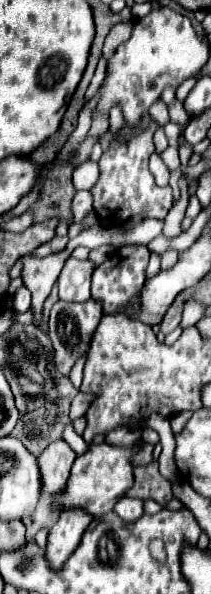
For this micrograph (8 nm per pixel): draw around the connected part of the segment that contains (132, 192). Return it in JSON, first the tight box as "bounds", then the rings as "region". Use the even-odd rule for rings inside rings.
{"bounds":[91,123,173,227],"region":[[[151,123],[147,129],[137,129],[129,135],[129,139],[117,137],[111,145],[111,149],[107,153],[103,153],[103,157],[99,159],[99,169],[101,169],[101,177],[95,183],[95,187],[91,189],[91,193],[95,195],[95,211],[101,215],[101,223],[107,227],[115,227],[109,225],[109,213],[115,213],[119,219],[117,221],[129,221],[133,215],[139,213],[147,213],[147,217],[157,217],[157,219],[165,219],[169,207],[173,205],[173,195],[169,193],[169,187],[159,187],[149,171],[149,157],[155,151],[153,147],[153,133],[159,125]]]}

